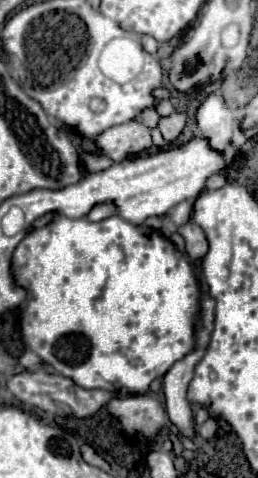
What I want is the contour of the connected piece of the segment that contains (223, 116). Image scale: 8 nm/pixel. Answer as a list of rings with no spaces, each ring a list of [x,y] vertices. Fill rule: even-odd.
[[[218,92],[208,94],[196,108],[196,124],[202,136],[214,144],[214,148],[226,148],[236,132],[238,114],[226,106]]]

